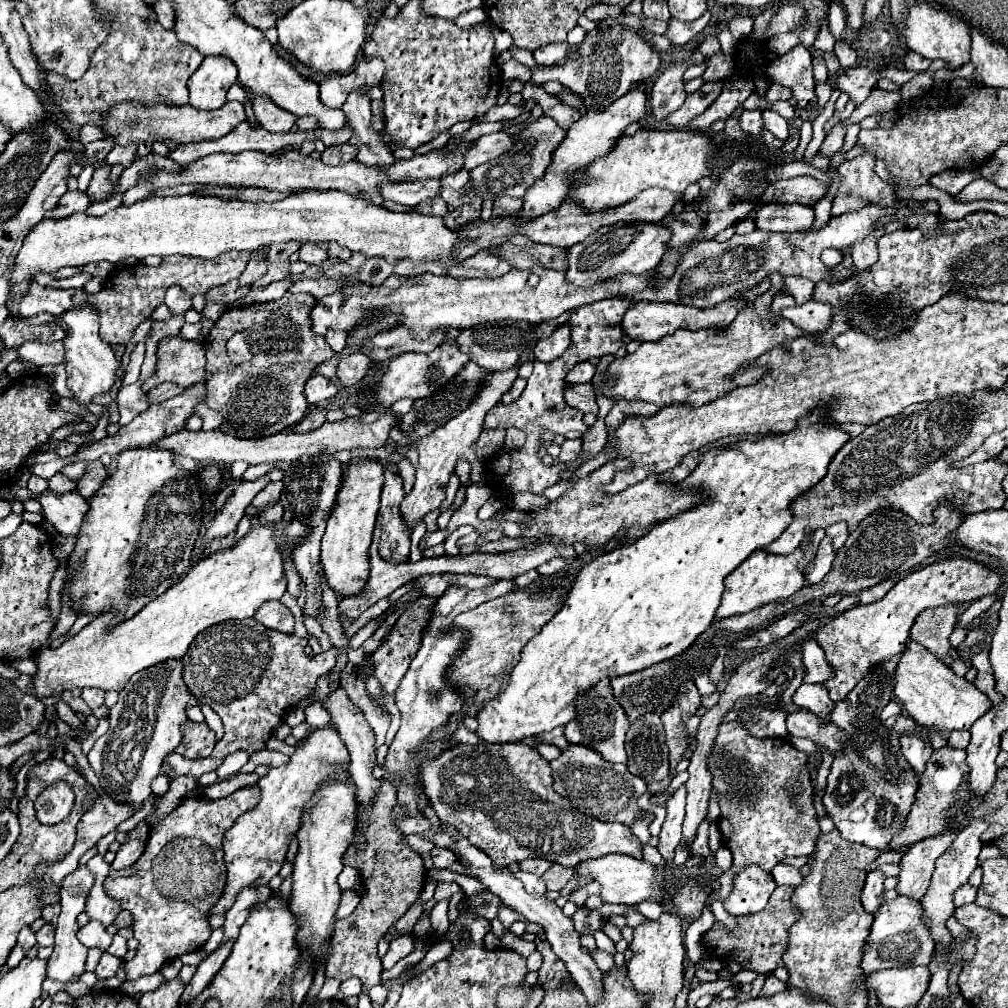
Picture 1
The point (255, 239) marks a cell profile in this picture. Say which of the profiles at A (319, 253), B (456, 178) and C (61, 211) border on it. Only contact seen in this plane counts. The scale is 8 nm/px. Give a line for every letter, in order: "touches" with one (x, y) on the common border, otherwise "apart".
A: touches (314, 243)
B: touches (446, 225)
C: touches (66, 216)

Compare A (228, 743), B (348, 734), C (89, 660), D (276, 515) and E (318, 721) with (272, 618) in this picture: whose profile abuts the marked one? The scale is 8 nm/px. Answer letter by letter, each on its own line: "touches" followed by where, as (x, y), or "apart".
A: touches (270, 627)
B: apart
C: touches (263, 603)
D: apart
E: apart

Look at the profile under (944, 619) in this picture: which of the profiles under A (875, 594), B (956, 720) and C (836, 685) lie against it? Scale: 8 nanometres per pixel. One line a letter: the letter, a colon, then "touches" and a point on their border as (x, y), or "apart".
A: apart
B: touches (927, 650)
C: touches (929, 607)

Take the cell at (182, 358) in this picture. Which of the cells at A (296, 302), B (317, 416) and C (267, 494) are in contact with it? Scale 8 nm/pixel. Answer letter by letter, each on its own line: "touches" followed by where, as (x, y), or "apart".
A: touches (205, 361)
B: apart
C: apart

